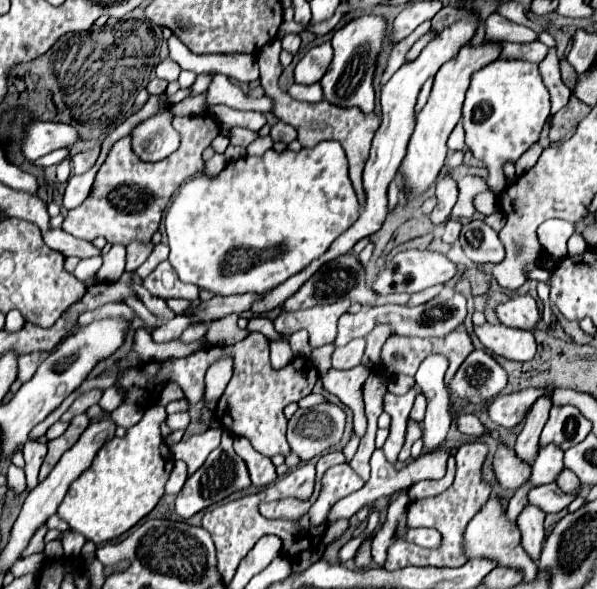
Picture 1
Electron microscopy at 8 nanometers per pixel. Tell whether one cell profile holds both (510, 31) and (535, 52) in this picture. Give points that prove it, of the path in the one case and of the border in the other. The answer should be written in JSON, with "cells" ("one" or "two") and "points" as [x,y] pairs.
{"cells":"two","points":[[500,42],[510,41],[515,43],[532,43],[533,41],[538,40]]}

